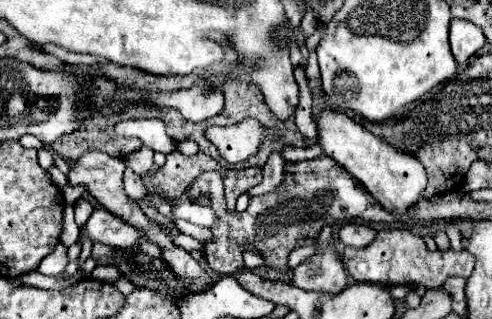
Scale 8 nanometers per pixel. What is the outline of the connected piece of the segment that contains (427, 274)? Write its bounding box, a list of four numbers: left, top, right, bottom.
[342,229,474,289]

